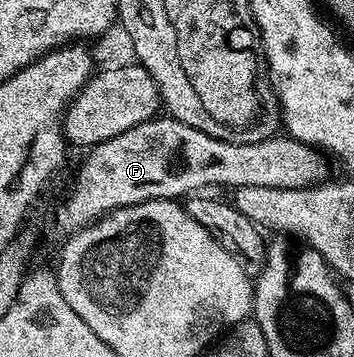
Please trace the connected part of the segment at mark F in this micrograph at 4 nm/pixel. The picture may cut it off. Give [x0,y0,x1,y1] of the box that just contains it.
[56,115,329,235]

